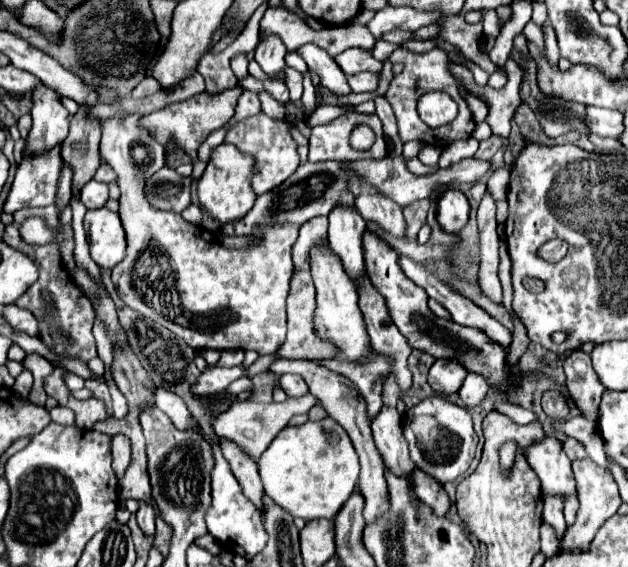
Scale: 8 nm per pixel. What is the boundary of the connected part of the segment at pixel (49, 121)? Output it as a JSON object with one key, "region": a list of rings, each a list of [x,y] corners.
{"region":[[[40,82],[32,90],[32,100],[34,100],[32,108],[34,124],[28,134],[26,154],[46,152],[48,148],[60,144],[68,136],[68,122],[70,122],[70,114],[62,106],[60,94],[54,88]]]}

